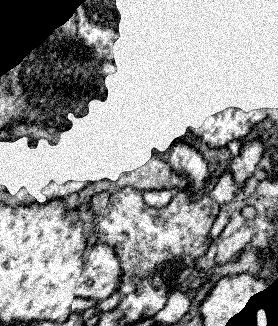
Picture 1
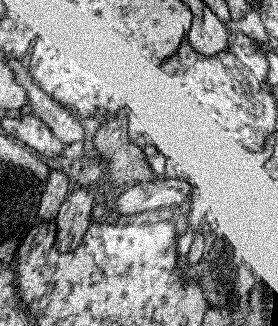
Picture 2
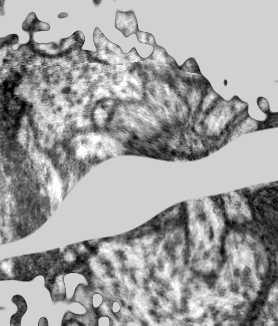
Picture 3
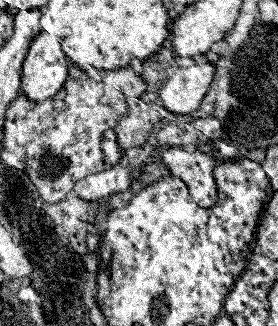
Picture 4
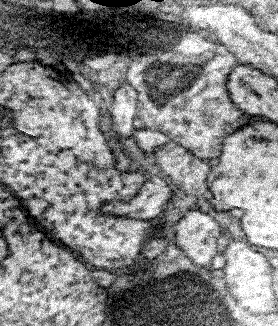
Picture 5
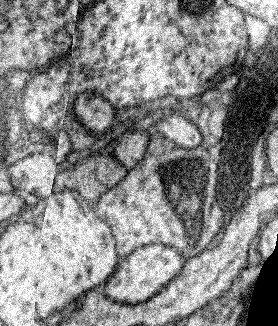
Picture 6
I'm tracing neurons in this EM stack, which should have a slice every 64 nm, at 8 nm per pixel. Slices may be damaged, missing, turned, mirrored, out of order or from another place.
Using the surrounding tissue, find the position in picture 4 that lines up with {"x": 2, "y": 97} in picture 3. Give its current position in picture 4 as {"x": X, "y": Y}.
{"x": 0, "y": 168}

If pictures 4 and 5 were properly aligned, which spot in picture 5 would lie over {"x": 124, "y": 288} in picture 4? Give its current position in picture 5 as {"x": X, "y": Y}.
{"x": 35, "y": 89}

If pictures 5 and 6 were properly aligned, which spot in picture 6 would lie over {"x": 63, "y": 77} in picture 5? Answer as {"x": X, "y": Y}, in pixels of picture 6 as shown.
{"x": 218, "y": 79}

